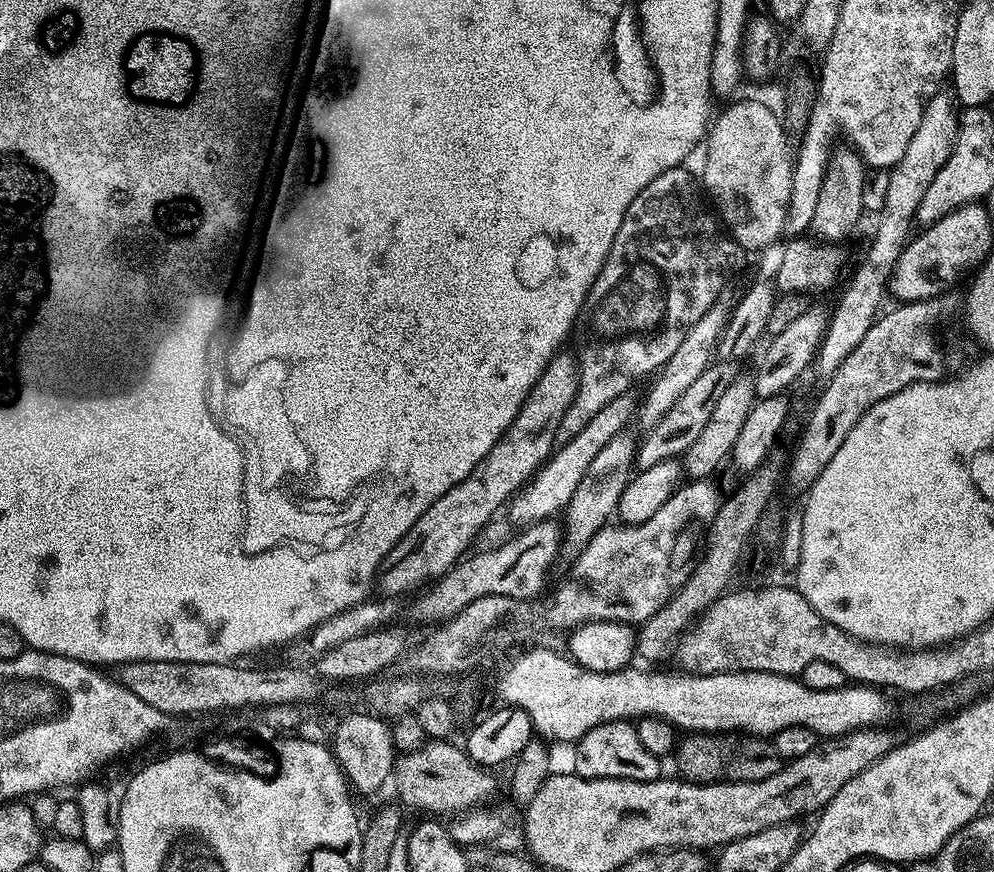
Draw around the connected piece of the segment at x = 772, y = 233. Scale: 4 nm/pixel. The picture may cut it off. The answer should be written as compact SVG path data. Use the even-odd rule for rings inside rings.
M758 100L736 102L718 116L713 119L704 142L706 156L700 173L702 186L711 203L713 200L713 209L732 240L743 251L760 250L783 235L794 163L791 153L788 154L786 128L775 112Z

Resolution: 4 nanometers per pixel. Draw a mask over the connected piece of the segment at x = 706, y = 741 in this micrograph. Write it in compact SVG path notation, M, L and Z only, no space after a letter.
M691 733L685 735L674 750L677 772L689 783L717 783L725 780L762 781L783 768L784 762L771 750L771 745L759 737L741 737L739 743L728 734Z

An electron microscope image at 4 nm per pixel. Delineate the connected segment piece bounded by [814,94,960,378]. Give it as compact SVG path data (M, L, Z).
M933 95L925 104L922 122L918 122L918 130L914 130L914 138L910 138L906 154L902 154L900 161L892 165L887 173L889 176L888 185L884 188L884 205L880 208L880 217L877 218L876 229L872 232L872 241L869 242L860 265L853 270L844 293L837 298L836 305L831 305L828 329L824 332L824 339L820 341L814 361L814 372L821 378L836 373L838 366L846 362L850 350L854 350L854 346L858 346L858 342L866 338L866 330L870 330L870 326L876 323L884 292L886 296L898 258L904 252L904 245L908 243L913 231L911 228L914 228L922 194L926 194L930 182L934 182L934 174L938 174L938 170L946 166L946 158L950 158L950 150L954 146L956 131L960 125L958 104L951 95L940 95Z

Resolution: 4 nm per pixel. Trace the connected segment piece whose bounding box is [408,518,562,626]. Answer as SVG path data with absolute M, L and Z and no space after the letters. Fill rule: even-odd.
M549 518L529 524L517 532L520 533L513 540L508 540L497 548L465 555L446 575L415 597L417 600L408 608L409 618L416 624L439 626L457 616L478 598L508 596L511 600L523 602L536 595L544 584L548 566L556 559L561 546L558 524L555 519Z

